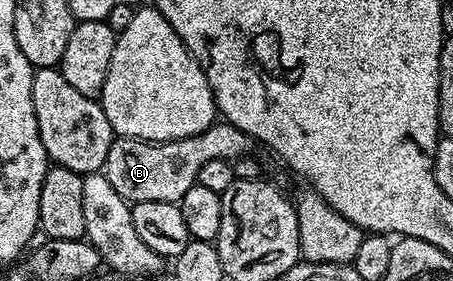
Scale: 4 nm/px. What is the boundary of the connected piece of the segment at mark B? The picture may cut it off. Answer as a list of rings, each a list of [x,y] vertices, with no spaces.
[[[225,119],[196,135],[175,141],[141,141],[135,137],[115,136],[104,172],[108,183],[112,183],[112,187],[116,187],[126,201],[178,203],[188,187],[198,184],[200,167],[217,157],[234,159],[249,154],[250,145],[252,138]]]

